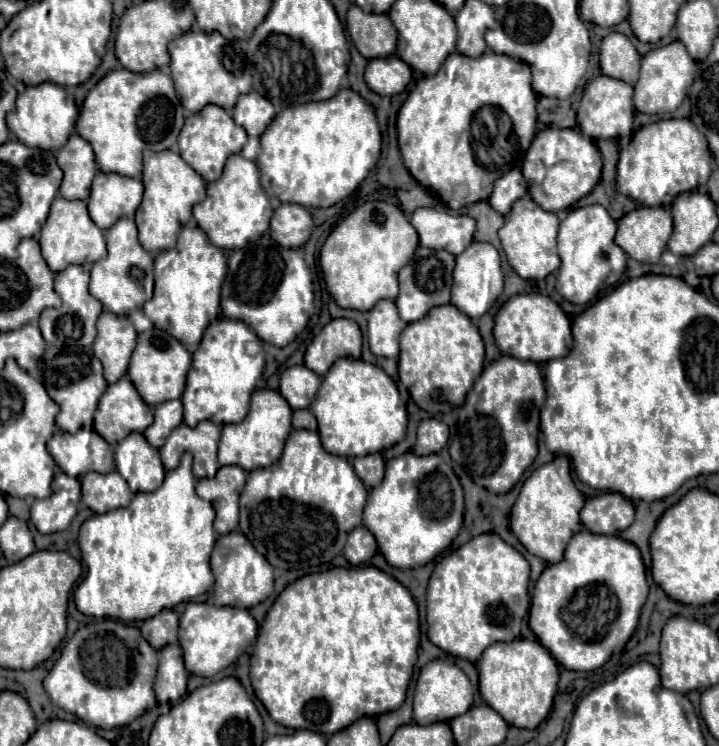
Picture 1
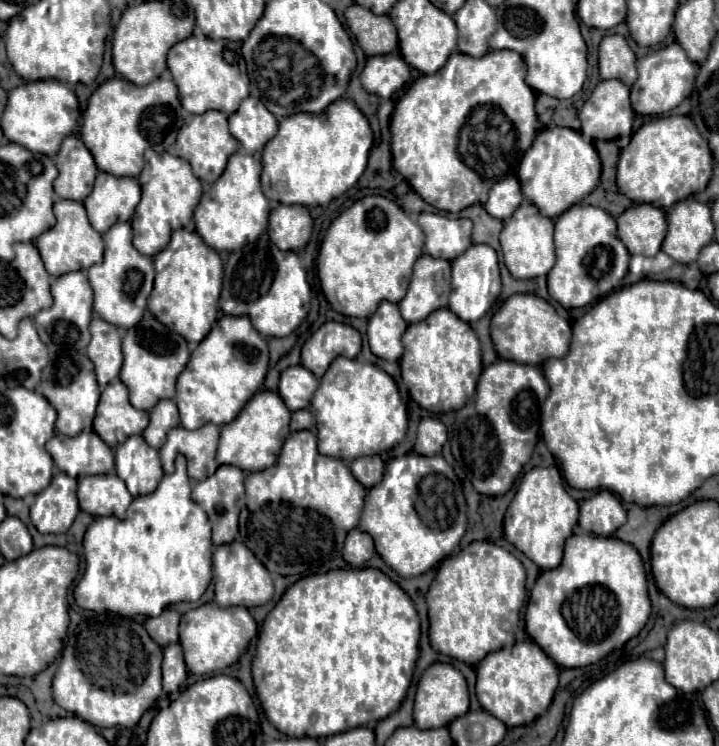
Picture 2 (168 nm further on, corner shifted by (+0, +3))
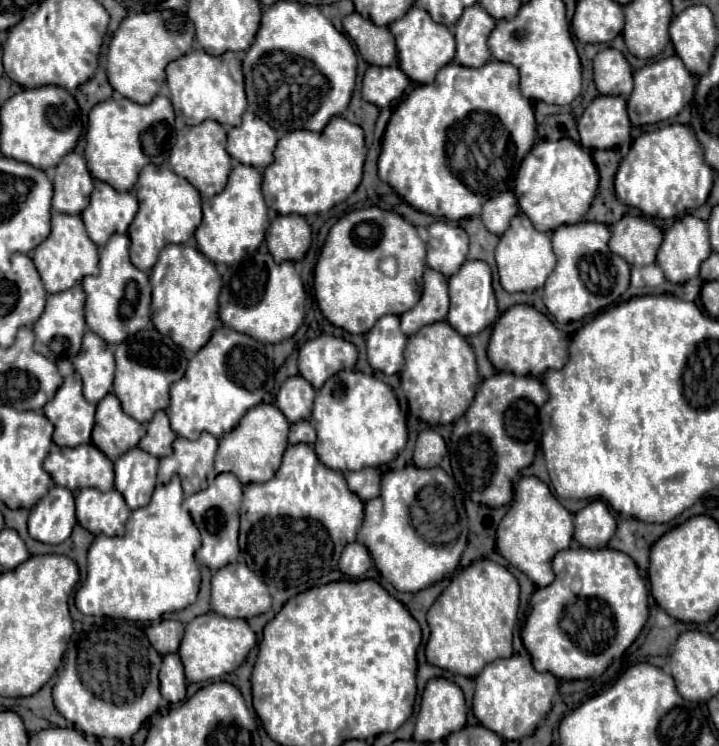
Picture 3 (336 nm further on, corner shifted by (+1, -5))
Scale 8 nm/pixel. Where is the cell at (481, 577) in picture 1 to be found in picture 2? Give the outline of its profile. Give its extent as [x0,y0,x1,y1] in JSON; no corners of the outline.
[429,543,525,663]

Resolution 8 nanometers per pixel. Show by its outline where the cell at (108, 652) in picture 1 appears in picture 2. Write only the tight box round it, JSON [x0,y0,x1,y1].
[53,613,163,727]

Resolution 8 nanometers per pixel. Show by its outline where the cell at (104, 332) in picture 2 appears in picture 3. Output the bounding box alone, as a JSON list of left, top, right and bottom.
[74,331,114,403]

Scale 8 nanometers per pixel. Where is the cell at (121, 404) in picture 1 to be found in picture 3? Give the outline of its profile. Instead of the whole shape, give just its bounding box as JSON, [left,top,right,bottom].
[92,393,146,461]

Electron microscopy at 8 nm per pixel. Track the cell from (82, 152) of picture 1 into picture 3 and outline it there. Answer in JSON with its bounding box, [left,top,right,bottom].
[52,151,94,215]

